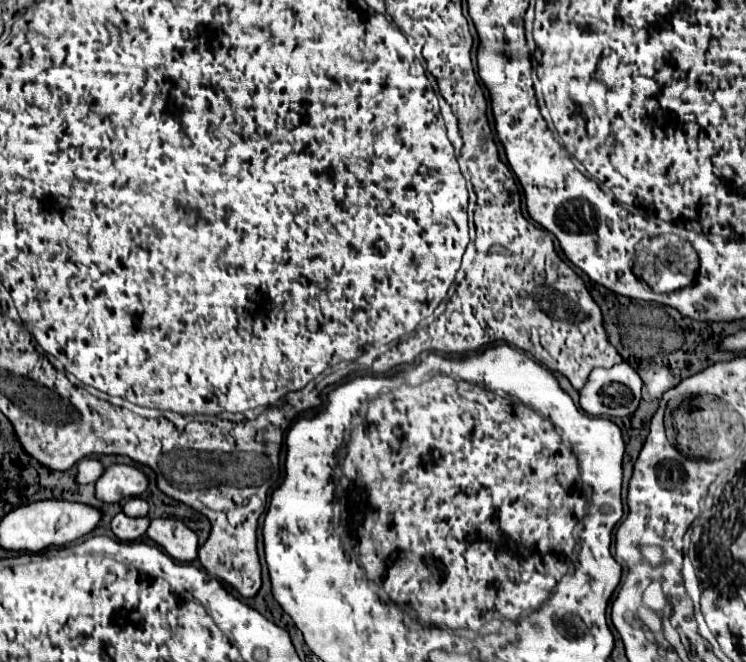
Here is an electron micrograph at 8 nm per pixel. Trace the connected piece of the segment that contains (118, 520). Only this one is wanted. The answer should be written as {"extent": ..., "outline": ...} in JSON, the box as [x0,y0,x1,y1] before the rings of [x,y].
{"extent":[111,513,149,541],"outline":[[[117,513],[111,521],[111,529],[115,533],[117,539],[121,541],[133,541],[137,537],[141,537],[149,527],[149,517],[137,517],[137,519],[129,519],[129,515],[125,513]]]}

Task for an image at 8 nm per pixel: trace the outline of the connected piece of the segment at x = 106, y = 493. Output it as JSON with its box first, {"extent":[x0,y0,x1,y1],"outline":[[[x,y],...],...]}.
{"extent":[95,463,149,503],"outline":[[[115,463],[105,469],[95,483],[97,497],[107,503],[121,501],[123,497],[139,497],[149,487],[149,477],[135,465]]]}

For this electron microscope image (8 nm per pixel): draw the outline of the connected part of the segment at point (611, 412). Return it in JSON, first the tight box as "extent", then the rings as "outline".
{"extent":[579,361,643,417],"outline":[[[623,361],[609,369],[593,371],[585,387],[579,391],[581,395],[579,405],[583,407],[585,413],[595,415],[595,417],[625,417],[625,415],[635,413],[635,409],[639,407],[641,389],[643,389],[643,379],[639,377],[639,371],[631,363]]]}

